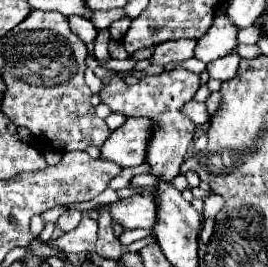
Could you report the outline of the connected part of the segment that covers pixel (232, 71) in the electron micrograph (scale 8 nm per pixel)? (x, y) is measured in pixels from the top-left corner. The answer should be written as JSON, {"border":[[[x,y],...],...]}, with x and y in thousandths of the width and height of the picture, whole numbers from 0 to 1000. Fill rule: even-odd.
{"border":[[[869,195],[869,210],[840,210],[825,225],[795,225],[787,240],[772,240],[772,262],[795,292],[817,300],[862,300],[884,285],[892,262],[892,210],[884,195]]]}

